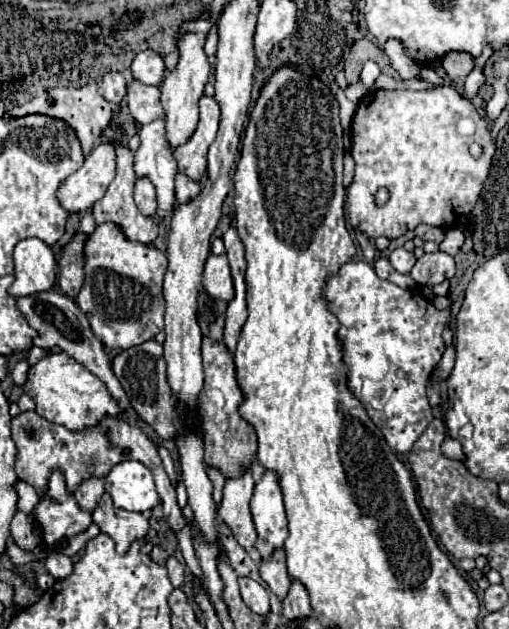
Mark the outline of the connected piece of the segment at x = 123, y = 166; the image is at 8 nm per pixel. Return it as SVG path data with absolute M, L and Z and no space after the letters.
M113 141L113 147L115 147L115 163L117 163L117 171L115 171L115 179L111 181L105 197L101 201L97 201L91 209L93 213L93 219L95 223L105 223L105 221L113 221L113 223L119 223L123 227L123 231L127 233L129 239L133 241L141 241L141 243L147 243L151 245L157 237L157 223L153 217L145 217L141 215L141 211L135 207L135 201L133 201L133 185L137 181L137 175L133 171L133 151L123 145L121 141Z

